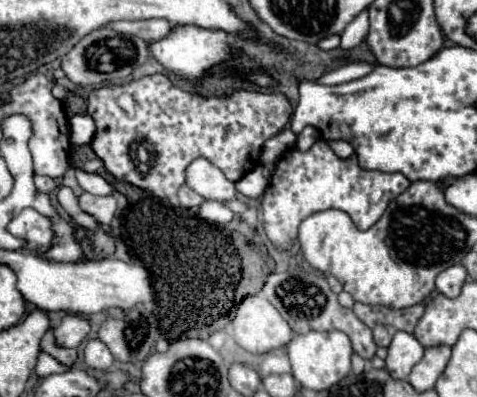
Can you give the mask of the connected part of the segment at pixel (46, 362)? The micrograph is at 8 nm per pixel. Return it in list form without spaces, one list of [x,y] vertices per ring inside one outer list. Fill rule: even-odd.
[[[40,353],[40,357],[38,357],[38,365],[36,365],[36,375],[38,377],[48,377],[50,373],[62,373],[62,371],[68,371],[74,368],[74,366],[64,367],[64,365],[60,365],[54,357],[50,357],[48,353]]]

